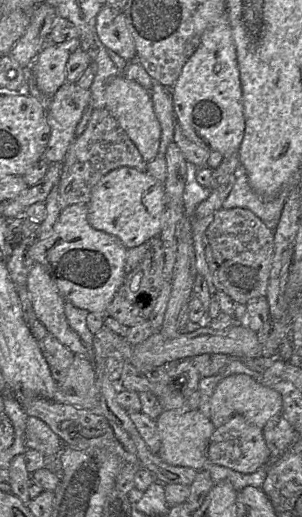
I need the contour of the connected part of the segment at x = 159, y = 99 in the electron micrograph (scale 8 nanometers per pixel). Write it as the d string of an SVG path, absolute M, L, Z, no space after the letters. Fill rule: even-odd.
M154 81L151 97L155 115L161 125L161 138L158 151L160 151L160 155L165 155L168 145L174 142L176 124L171 88L167 88Z

